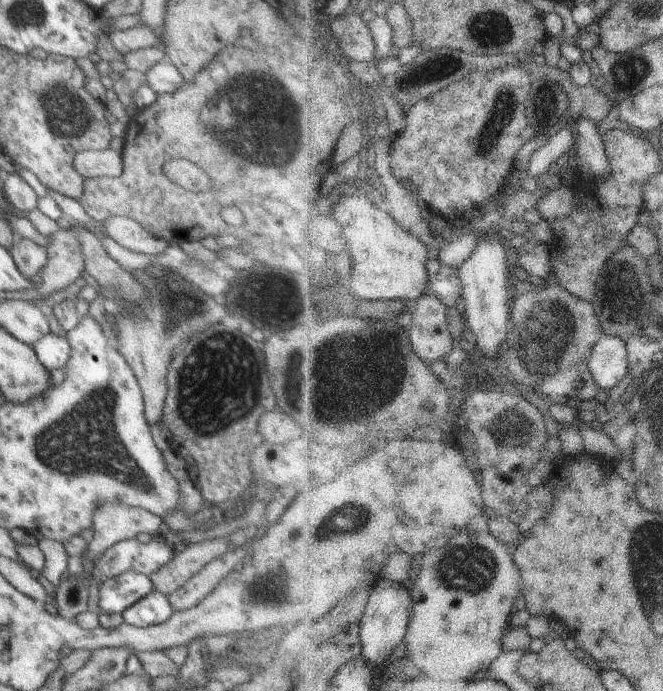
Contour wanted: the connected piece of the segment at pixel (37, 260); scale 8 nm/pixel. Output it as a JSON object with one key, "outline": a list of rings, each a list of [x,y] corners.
{"outline":[[[21,236],[14,242],[10,250],[14,264],[17,264],[18,272],[21,272],[24,278],[32,280],[34,276],[40,274],[48,260],[47,250],[44,250],[40,244]]]}

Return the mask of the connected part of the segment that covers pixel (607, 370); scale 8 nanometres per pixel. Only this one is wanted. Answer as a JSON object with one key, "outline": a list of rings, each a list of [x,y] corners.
{"outline":[[[604,335],[594,347],[590,357],[590,368],[597,383],[604,390],[612,390],[622,384],[622,380],[630,374],[630,357],[627,347],[620,337]]]}

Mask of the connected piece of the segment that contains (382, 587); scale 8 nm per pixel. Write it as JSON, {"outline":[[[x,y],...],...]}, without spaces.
{"outline":[[[379,577],[374,587],[374,592],[361,622],[361,637],[364,643],[363,656],[370,664],[379,665],[386,662],[408,636],[410,624],[414,618],[416,600],[414,600],[414,594],[408,592],[408,588],[403,583]]]}

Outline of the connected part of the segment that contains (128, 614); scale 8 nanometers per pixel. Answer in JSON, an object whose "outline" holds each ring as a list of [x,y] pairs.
{"outline":[[[150,592],[123,612],[124,623],[135,627],[149,627],[166,622],[172,616],[168,595]]]}

